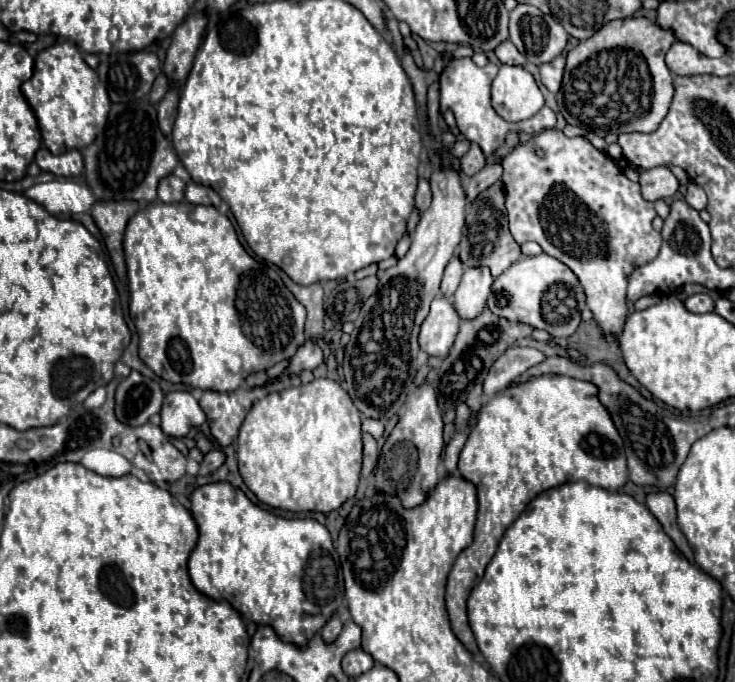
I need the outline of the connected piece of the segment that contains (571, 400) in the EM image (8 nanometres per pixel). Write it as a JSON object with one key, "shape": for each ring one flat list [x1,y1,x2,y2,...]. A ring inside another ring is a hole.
{"shape":[[557,374,539,376,531,382,505,388,499,396,489,400,479,412,461,450,459,472,477,486,479,512,473,544,457,556,449,572,445,600,455,636,479,658,479,648,467,622,467,598,481,580,507,526,515,522,537,494,565,484,567,480,587,480,605,490,619,490,629,480,629,474,623,440,611,416,603,410,597,388,591,386,591,382]]}

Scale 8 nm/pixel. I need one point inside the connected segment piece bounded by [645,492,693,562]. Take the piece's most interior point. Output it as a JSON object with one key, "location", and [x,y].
{"location":[662,505]}

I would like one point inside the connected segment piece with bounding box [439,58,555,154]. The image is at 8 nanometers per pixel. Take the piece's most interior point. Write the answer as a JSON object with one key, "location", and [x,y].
{"location":[465,88]}

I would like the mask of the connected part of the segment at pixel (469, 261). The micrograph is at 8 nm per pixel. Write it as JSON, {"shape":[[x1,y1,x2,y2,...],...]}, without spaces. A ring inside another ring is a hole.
{"shape":[[495,182,487,190,483,190,467,208,467,224,459,244,459,258,465,266,489,266,493,278,497,278,507,266,521,258,521,248,513,240,507,226,507,210,505,210,505,190,501,182]]}

